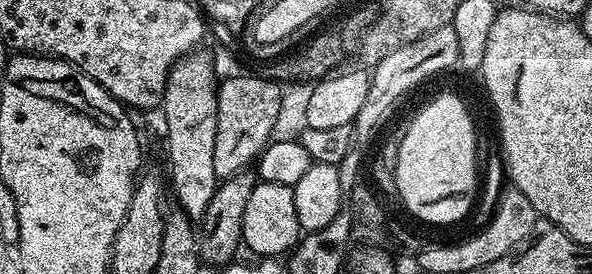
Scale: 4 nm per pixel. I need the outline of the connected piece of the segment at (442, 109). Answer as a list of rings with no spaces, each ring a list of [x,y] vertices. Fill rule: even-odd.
[[[441,94],[431,99],[407,122],[405,130],[395,168],[400,204],[433,226],[459,221],[474,209],[479,194],[477,130],[464,100],[457,94]]]

